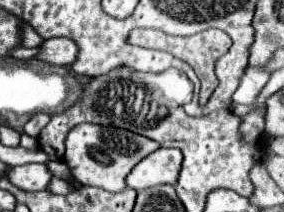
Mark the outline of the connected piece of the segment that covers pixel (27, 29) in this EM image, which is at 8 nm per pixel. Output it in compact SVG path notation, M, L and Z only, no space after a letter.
M23 23L21 27L21 41L25 47L39 47L43 43L43 39L35 33L35 29L29 23Z

